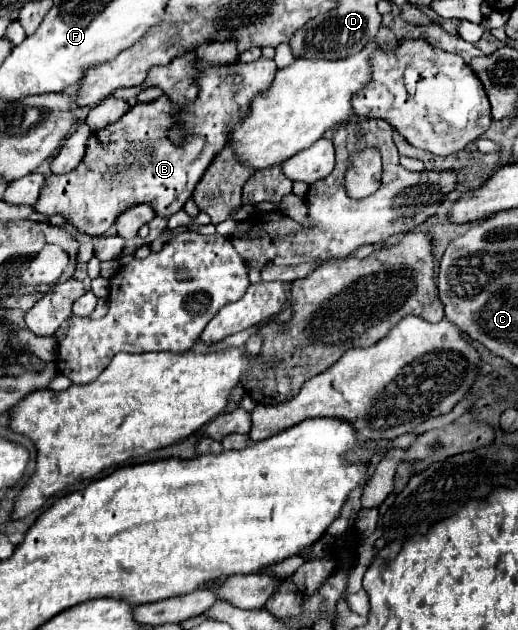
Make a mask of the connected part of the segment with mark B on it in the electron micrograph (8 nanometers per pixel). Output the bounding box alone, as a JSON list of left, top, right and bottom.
[35,57,277,235]

